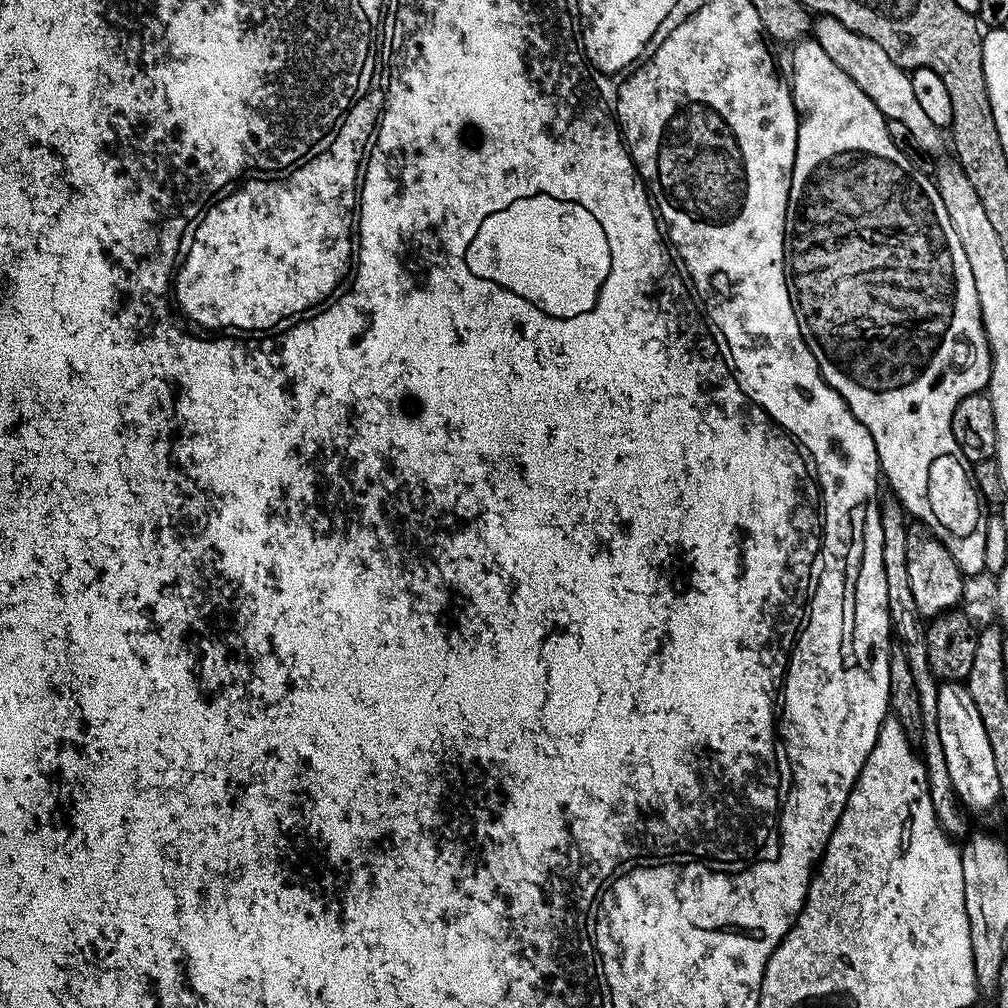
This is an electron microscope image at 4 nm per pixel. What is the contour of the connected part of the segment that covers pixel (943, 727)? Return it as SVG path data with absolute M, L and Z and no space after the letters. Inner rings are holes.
M944 682L938 690L938 738L942 738L942 754L946 754L946 770L950 770L950 782L956 791L961 805L972 812L984 812L987 808L996 808L1000 803L1000 787L998 786L998 769L994 767L994 754L990 750L990 738L986 735L986 726L982 726L982 718L978 718L978 710L974 706L974 698L970 698L970 690L960 682Z

